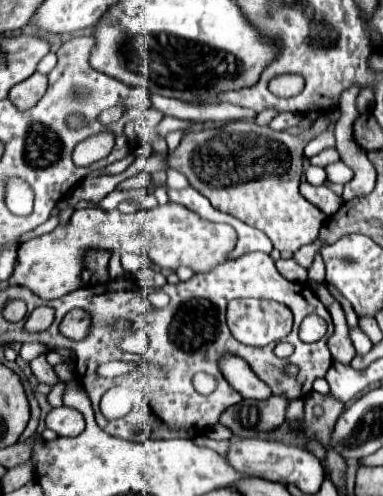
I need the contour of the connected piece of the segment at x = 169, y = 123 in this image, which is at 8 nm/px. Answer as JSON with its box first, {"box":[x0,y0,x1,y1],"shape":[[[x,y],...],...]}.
{"box":[156,115,192,137],"shape":[[[166,115],[162,121],[160,121],[160,125],[156,127],[156,133],[160,135],[160,137],[166,137],[170,131],[178,131],[178,129],[190,129],[192,127],[192,121],[182,121],[182,119],[176,119],[176,117],[170,117],[170,115]]]}

